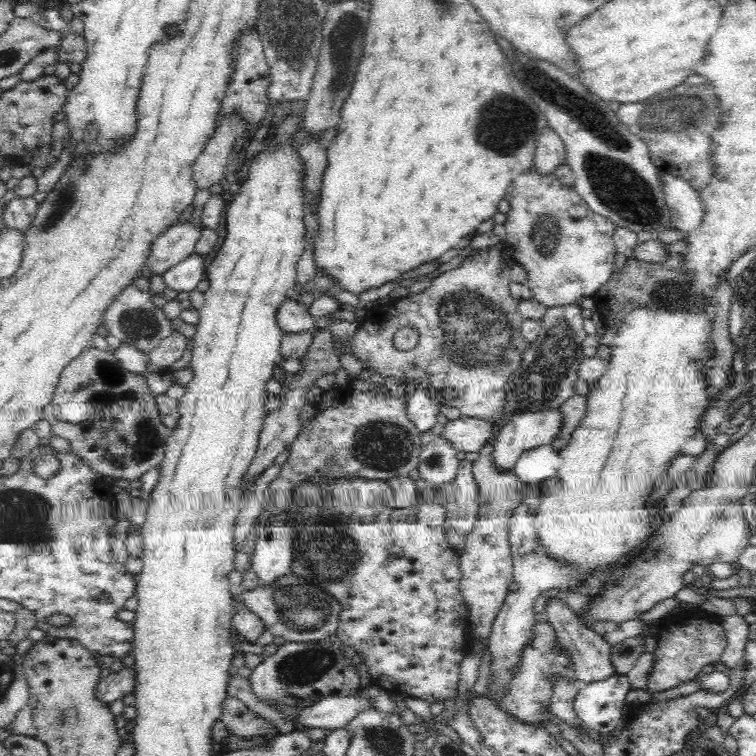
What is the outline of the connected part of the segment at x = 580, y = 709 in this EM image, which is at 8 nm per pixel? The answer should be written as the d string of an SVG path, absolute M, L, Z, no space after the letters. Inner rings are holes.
M614 673L604 680L581 685L572 708L586 726L600 735L609 734L622 722L628 704L626 695L631 690L627 675Z

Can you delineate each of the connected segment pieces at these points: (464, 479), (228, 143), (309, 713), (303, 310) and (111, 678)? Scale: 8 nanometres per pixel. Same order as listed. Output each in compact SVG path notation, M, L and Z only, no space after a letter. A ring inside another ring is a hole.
M466 459L461 461L456 480L453 481L453 484L441 486L441 494L438 499L442 501L447 508L446 526L450 524L452 528L456 528L458 534L464 534L464 536L472 532L475 528L480 504L478 484L473 476L471 462Z
M228 116L223 120L223 126L219 127L216 134L212 136L212 139L207 142L204 150L200 153L200 156L196 159L193 166L193 182L199 189L209 188L212 184L220 183L222 178L225 178L227 174L226 167L228 166L228 158L232 153L237 140L248 137L248 124L244 122L238 116Z
M363 693L352 696L327 696L309 707L304 706L298 717L302 726L336 730L357 717L365 709L373 709L373 700Z
M285 300L278 309L277 323L284 334L302 334L313 327L314 317L308 312L308 303L305 300Z
M134 665L124 666L121 670L102 677L97 686L98 700L109 705L118 698L124 698L127 694L134 693L136 677Z

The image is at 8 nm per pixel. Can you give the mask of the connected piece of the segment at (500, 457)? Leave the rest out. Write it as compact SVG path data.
M559 408L546 411L515 411L498 430L496 444L493 446L493 463L498 471L513 471L514 465L524 451L539 447L542 444L553 444L561 431L563 416Z

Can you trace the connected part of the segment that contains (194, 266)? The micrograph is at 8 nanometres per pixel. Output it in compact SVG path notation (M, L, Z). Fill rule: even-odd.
M194 252L184 259L163 273L163 279L170 290L190 292L196 289L196 285L206 275L204 255Z

